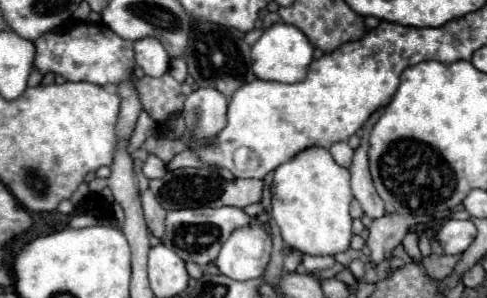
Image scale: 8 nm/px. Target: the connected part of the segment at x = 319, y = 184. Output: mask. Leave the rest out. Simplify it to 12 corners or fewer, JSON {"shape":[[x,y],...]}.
{"shape":[[325,147],[273,171],[271,217],[305,255],[349,249],[349,171]]}

